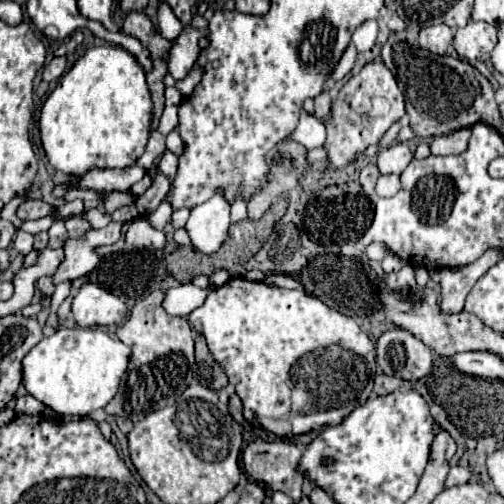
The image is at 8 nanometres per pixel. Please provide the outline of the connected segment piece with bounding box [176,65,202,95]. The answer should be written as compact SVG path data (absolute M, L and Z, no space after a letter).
M196 65L196 69L192 69L184 79L176 81L176 89L182 93L182 95L190 95L194 91L194 87L200 83L200 77L202 77L202 67Z

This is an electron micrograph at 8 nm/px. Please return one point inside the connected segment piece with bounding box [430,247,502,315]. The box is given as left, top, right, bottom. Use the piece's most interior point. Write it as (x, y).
(454, 285)

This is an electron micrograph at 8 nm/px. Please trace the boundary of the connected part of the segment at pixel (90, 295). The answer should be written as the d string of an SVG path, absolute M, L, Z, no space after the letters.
M87 282L72 301L72 313L80 327L106 327L124 321L126 305L100 285Z

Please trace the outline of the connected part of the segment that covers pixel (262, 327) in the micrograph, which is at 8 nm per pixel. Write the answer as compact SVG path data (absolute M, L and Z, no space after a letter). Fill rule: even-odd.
M232 277L222 287L212 289L204 305L192 311L188 321L200 335L206 337L210 353L214 355L214 359L218 359L220 367L228 375L228 381L236 387L236 393L244 403L244 417L248 421L256 417L286 417L292 407L292 387L298 383L310 395L308 403L312 403L312 413L292 413L288 417L294 435L342 423L342 419L350 415L350 411L366 403L366 399L372 395L376 375L374 343L352 317L326 307L318 297L306 295L296 289L282 289L266 283L254 283L244 277ZM298 369L300 377L296 383L292 373L298 373ZM282 401L288 407L278 409L278 403Z

